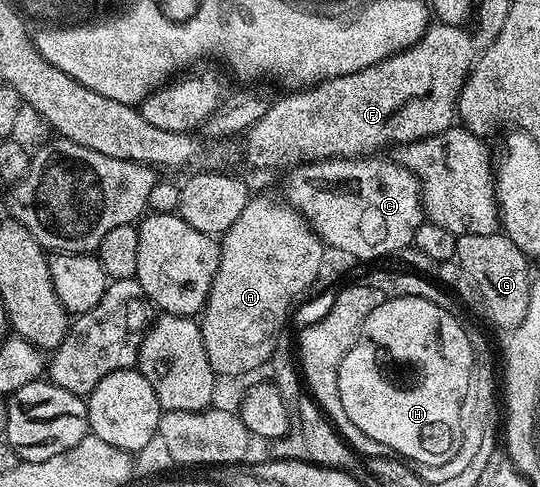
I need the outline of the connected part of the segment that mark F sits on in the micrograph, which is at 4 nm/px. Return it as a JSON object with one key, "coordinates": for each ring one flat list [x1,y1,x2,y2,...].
{"coordinates":[[443,23,429,24,418,43,374,63,374,67,354,71,354,75,320,81,316,85,289,92,289,97,277,96,266,115,262,115,262,119,258,119,258,123,243,134,245,163,256,169,288,171,297,165,307,165,309,161,328,161,332,157,367,159,384,151,380,149,391,150,409,145,412,141,433,137,453,128,458,117,456,104,460,102,464,80,472,72,478,56,476,41,466,30]]}

